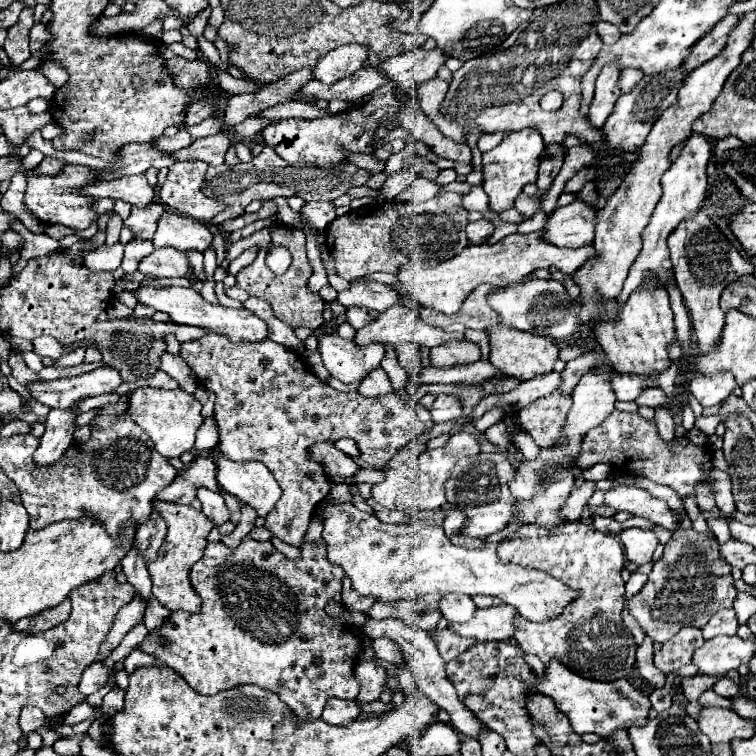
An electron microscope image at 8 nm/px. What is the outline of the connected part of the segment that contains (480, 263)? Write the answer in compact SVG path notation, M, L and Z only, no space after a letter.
M538 232L532 234L512 234L502 238L500 242L488 246L468 246L462 250L462 254L454 256L452 260L446 260L434 268L424 266L422 262L410 262L400 268L398 272L398 290L410 292L416 300L420 300L426 308L440 310L444 314L454 314L466 300L466 296L478 286L478 284L492 284L492 286L508 286L512 282L520 282L530 272L538 268L550 268L556 266L562 274L574 274L584 260L592 256L592 246L584 248L556 248L554 244L548 244L546 240L540 240Z

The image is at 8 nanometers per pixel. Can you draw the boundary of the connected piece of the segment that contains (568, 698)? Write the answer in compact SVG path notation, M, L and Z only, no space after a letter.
M552 660L552 664L546 668L546 680L536 680L534 690L540 694L546 694L556 700L556 706L570 718L570 724L574 732L592 732L602 736L612 736L616 730L630 730L636 724L648 722L648 710L650 700L628 680L614 680L614 682L598 682L590 678L582 678L568 670L558 660Z

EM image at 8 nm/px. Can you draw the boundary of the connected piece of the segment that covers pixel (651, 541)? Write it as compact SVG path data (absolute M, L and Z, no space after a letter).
M628 528L620 534L620 542L624 544L624 556L628 562L642 566L652 560L652 554L658 546L658 538L652 530L640 530L640 528Z

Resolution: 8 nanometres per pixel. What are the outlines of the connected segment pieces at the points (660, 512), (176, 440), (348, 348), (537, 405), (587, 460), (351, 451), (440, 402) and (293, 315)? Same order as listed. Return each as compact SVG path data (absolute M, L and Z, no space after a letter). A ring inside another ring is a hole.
M618 486L614 490L608 490L604 504L618 512L632 512L634 516L660 524L666 530L676 530L676 526L680 524L678 512L670 510L670 506L664 500L654 498L638 486Z
M138 388L130 394L128 412L132 420L150 436L156 450L164 458L180 458L186 450L192 450L196 432L202 426L204 418L200 414L202 404L192 396L186 394L182 388L176 390L156 390L156 388Z
M322 334L318 338L318 352L326 370L340 382L356 382L366 378L384 358L382 344L366 344L366 348L360 348L338 334Z
M552 392L550 396L540 398L530 406L522 408L518 412L518 422L540 448L550 448L552 444L556 444L560 436L570 404L572 404L570 396Z
M614 410L600 428L590 430L586 434L584 444L582 444L582 454L578 456L576 464L578 468L586 470L598 462L606 462L614 466L616 470L622 468L632 474L640 474L644 478L650 478L656 484L666 484L672 490L676 490L680 498L692 496L696 492L698 482L704 482L712 488L710 472L714 470L714 466L710 460L708 446L704 448L698 448L694 444L686 448L676 446L676 452L672 452L668 444L664 444L664 440L660 438L658 430L648 420L640 418L640 414L624 414L624 412Z
M344 438L344 440L338 440L336 444L334 444L338 450L342 450L346 456L350 456L350 458L360 458L360 450L356 448L356 444L352 442L352 440L348 440L348 438Z
M440 394L430 410L432 420L438 422L448 422L448 420L456 420L462 416L462 400L454 394Z
M276 226L272 232L272 246L284 246L290 250L292 254L292 264L286 270L284 276L276 276L268 266L266 266L266 248L260 248L256 260L240 270L240 288L244 292L248 292L250 296L262 298L266 300L272 310L274 316L282 322L286 322L290 328L310 328L310 330L318 330L324 324L322 318L322 310L324 310L324 300L320 298L320 294L312 294L308 290L308 278L312 276L312 266L306 260L306 248L304 248L304 232L292 226Z

